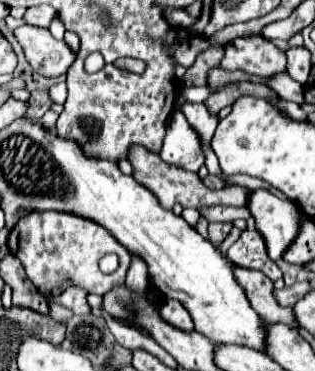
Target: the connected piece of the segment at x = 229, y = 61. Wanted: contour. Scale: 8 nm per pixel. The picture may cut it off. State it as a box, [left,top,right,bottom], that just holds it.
[220,36,286,78]

